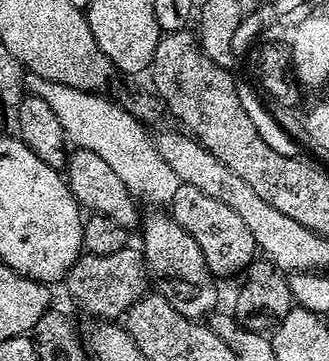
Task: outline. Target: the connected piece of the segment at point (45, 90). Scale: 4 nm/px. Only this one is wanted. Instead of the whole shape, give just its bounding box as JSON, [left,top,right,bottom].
[25,73,181,206]

